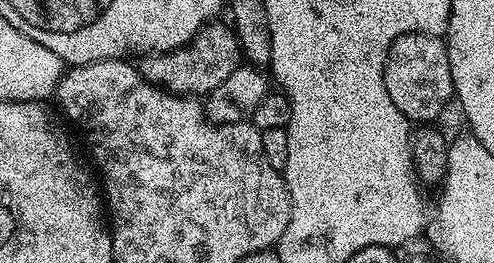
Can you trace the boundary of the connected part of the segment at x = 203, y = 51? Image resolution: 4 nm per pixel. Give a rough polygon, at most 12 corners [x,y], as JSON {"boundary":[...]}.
{"boundary":[[232,26],[144,60],[146,83],[205,97],[242,66]]}

